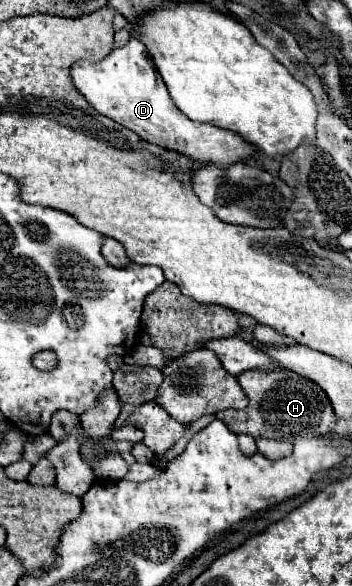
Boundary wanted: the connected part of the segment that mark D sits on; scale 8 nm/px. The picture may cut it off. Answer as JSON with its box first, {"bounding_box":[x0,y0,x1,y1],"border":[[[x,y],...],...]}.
{"bounding_box":[71,38,253,166],"border":[[[131,38],[121,48],[113,48],[111,54],[101,60],[81,58],[73,62],[71,78],[75,88],[99,114],[123,124],[151,144],[177,150],[199,162],[215,162],[219,166],[235,164],[253,154],[253,146],[241,140],[239,134],[189,120],[173,104],[161,74],[155,70],[151,56],[147,54],[145,44],[137,38]]]}

